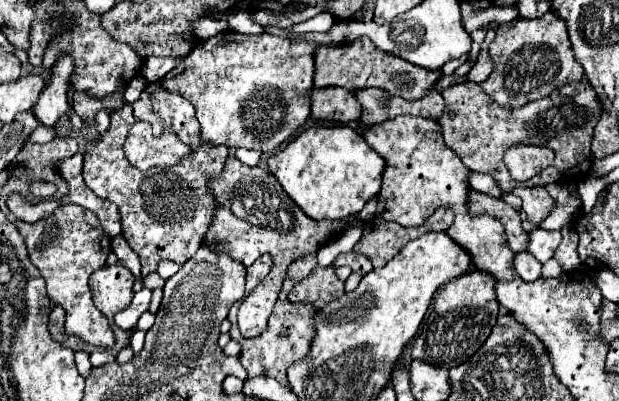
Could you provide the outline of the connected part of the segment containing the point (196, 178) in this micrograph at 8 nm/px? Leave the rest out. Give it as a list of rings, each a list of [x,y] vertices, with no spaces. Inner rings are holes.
[[[149,83],[135,103],[123,105],[119,111],[111,113],[109,129],[97,141],[87,143],[85,149],[85,183],[95,195],[119,207],[123,237],[139,255],[143,275],[155,273],[157,263],[163,259],[185,263],[197,253],[215,211],[215,199],[211,199],[207,181],[219,175],[229,149],[225,145],[213,147],[209,143],[201,143],[201,127],[195,117],[195,109],[187,99],[179,93],[165,91],[159,83]],[[137,121],[149,121],[156,137],[160,137],[165,128],[175,129],[179,139],[193,147],[191,153],[177,165],[139,171],[127,161],[123,151],[125,137]]]

